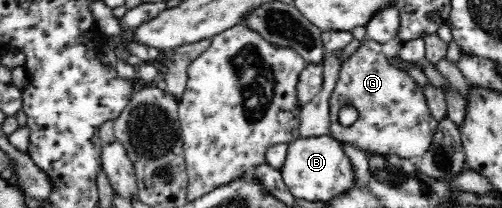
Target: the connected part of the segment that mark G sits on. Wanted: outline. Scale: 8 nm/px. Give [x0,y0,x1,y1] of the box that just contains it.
[328,39,439,160]

